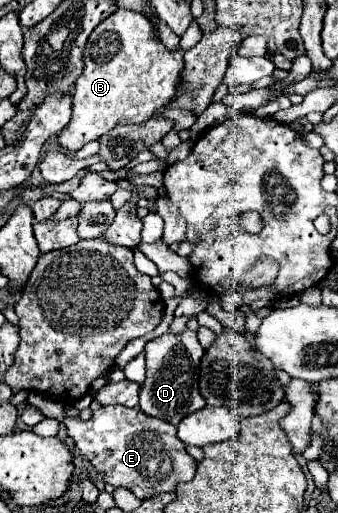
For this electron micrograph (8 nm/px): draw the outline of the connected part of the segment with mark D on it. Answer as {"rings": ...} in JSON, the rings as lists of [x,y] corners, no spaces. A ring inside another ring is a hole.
{"rings":[[[187,330],[177,336],[173,332],[167,332],[147,342],[145,354],[147,354],[147,380],[141,386],[139,394],[139,408],[145,414],[167,420],[177,426],[185,416],[205,406],[205,400],[199,394],[199,364],[205,350],[201,348],[195,332]]]}

